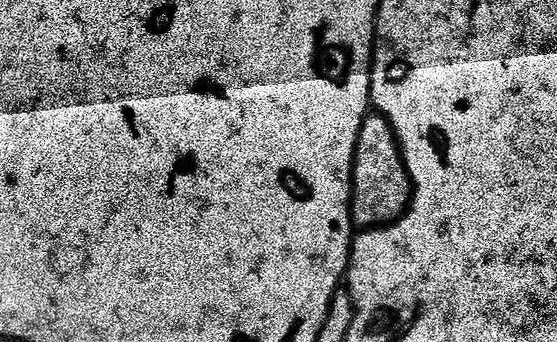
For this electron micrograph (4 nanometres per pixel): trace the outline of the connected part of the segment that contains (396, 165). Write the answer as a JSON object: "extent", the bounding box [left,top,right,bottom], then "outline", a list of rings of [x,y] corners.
{"extent":[351,115,411,230],"outline":[[[369,115],[365,123],[361,123],[361,135],[357,135],[357,151],[355,152],[355,166],[351,176],[351,224],[356,230],[373,229],[398,221],[411,203],[411,177],[403,162],[403,153],[399,143],[395,140],[393,127],[378,115]]]}

